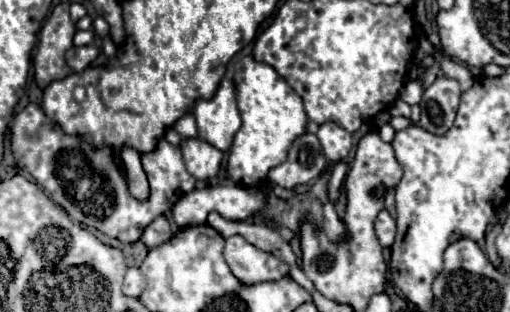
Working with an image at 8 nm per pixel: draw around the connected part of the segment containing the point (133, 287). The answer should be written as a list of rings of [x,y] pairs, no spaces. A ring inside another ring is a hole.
[[[129,268],[127,270],[123,292],[127,296],[141,296],[141,292],[143,292],[143,276],[141,276],[139,268]]]

